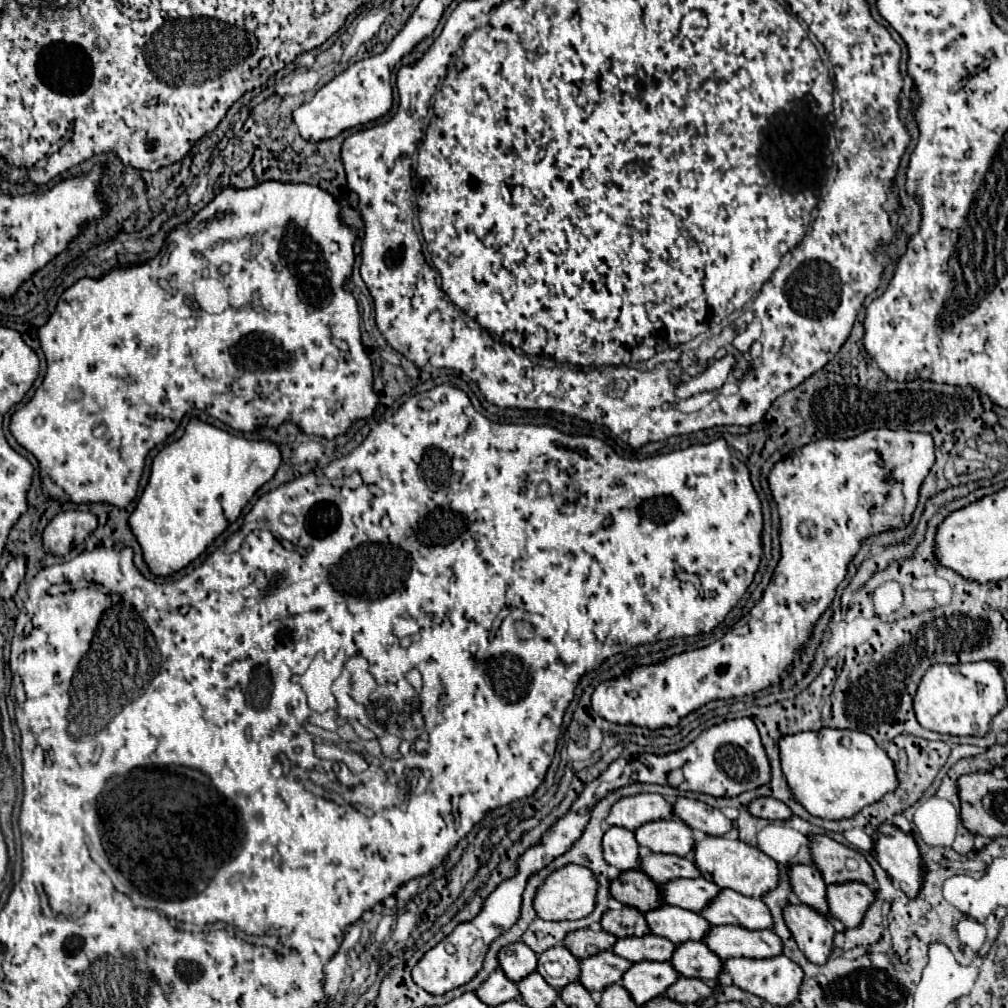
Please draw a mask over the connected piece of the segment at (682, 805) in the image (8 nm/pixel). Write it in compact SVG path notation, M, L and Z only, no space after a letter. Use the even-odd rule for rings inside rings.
M678 797L674 813L692 829L698 829L712 837L722 837L734 829L734 821L728 819L720 809L714 809L702 801Z

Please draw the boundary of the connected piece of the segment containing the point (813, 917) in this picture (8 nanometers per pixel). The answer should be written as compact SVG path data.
M786 905L784 919L806 959L824 965L834 947L832 923L808 905Z

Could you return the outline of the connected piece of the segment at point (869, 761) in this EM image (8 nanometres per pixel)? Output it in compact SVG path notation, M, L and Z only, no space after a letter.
M828 729L808 731L802 735L786 735L780 739L780 761L786 781L800 805L810 815L840 821L854 817L864 807L880 801L898 787L896 767L888 753L876 741L860 731Z

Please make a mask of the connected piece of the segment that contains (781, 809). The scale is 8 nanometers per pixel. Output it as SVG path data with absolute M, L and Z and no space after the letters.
M756 799L754 803L750 803L748 811L754 817L762 817L770 821L786 821L792 817L792 811L778 799Z

